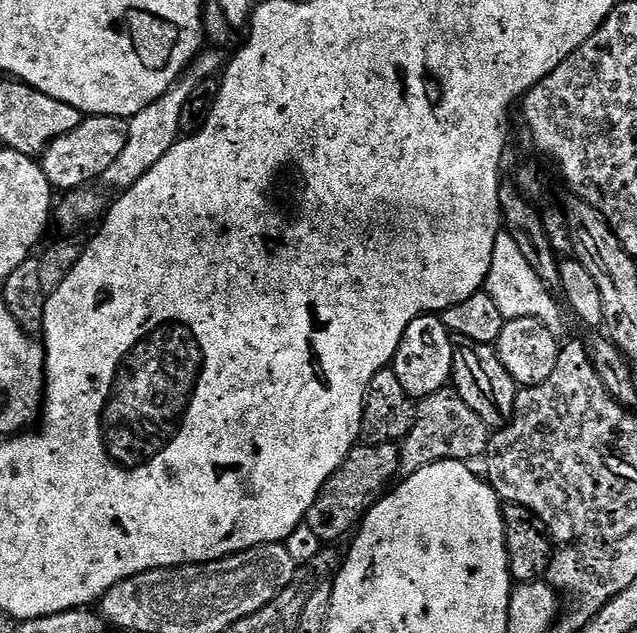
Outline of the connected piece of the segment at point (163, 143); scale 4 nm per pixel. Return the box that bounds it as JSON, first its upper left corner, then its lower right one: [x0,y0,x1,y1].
[101,50,225,190]

